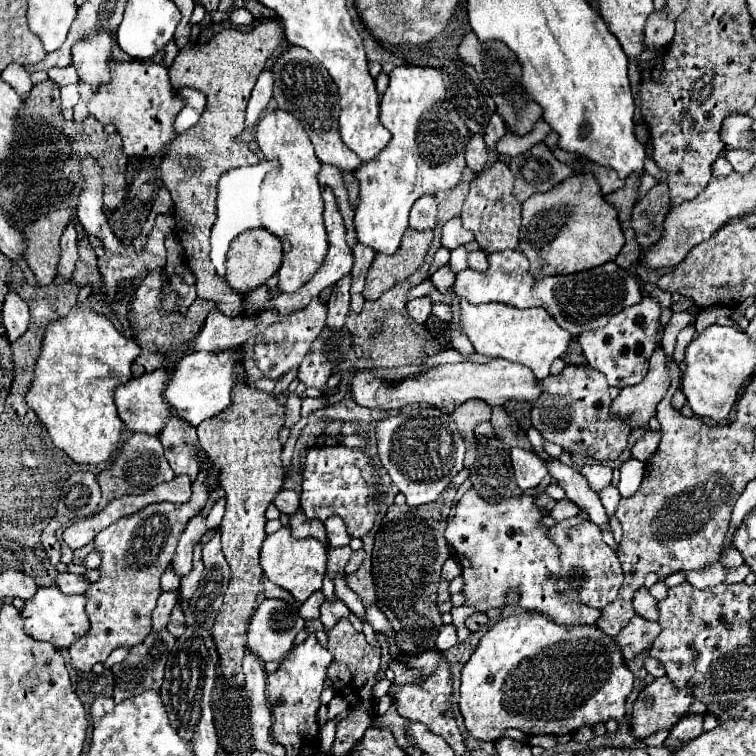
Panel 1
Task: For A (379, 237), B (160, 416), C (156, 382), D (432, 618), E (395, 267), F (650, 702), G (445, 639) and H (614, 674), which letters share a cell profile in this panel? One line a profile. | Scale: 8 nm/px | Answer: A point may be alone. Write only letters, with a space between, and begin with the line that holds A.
A
B C
D
E
F
G
H

